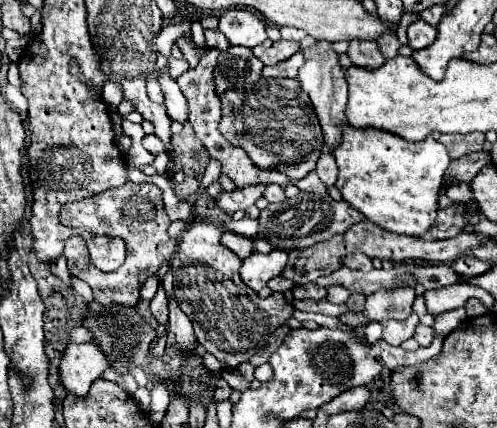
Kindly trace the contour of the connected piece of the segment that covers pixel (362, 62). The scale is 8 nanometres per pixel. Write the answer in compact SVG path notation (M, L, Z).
M351 41L347 55L351 57L355 67L363 69L379 69L385 63L385 57L381 55L375 41Z

